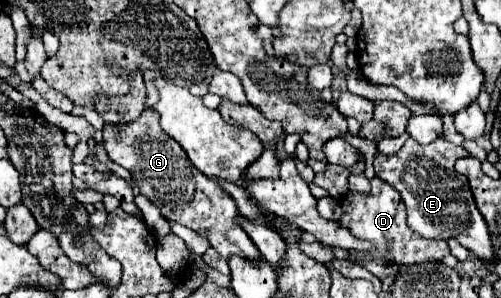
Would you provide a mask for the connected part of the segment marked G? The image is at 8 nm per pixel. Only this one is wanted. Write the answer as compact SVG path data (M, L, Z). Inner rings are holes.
M145 109L137 121L121 125L105 125L103 129L105 151L111 161L125 167L139 183L141 195L151 199L167 221L175 221L193 231L207 231L211 245L219 253L245 257L249 261L261 261L261 255L249 235L237 223L235 201L225 195L211 177L203 175L189 161L177 141L173 141L159 125L159 115L153 109Z

